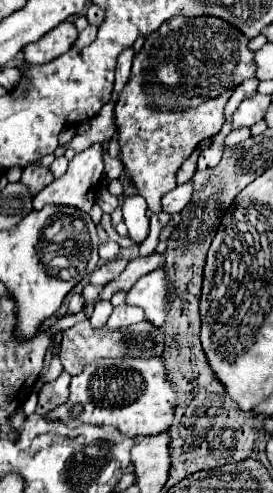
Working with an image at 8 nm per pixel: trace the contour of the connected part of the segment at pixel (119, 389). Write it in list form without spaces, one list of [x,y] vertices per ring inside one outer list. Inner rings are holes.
[[[120,357],[116,361],[92,361],[84,371],[70,381],[70,397],[64,405],[52,411],[52,417],[68,419],[68,425],[76,427],[78,423],[92,425],[110,425],[124,433],[126,437],[150,437],[164,433],[174,417],[174,387],[166,381],[164,363],[158,357],[138,359],[138,357]],[[72,405],[84,405],[84,413],[74,419],[70,417]]]

